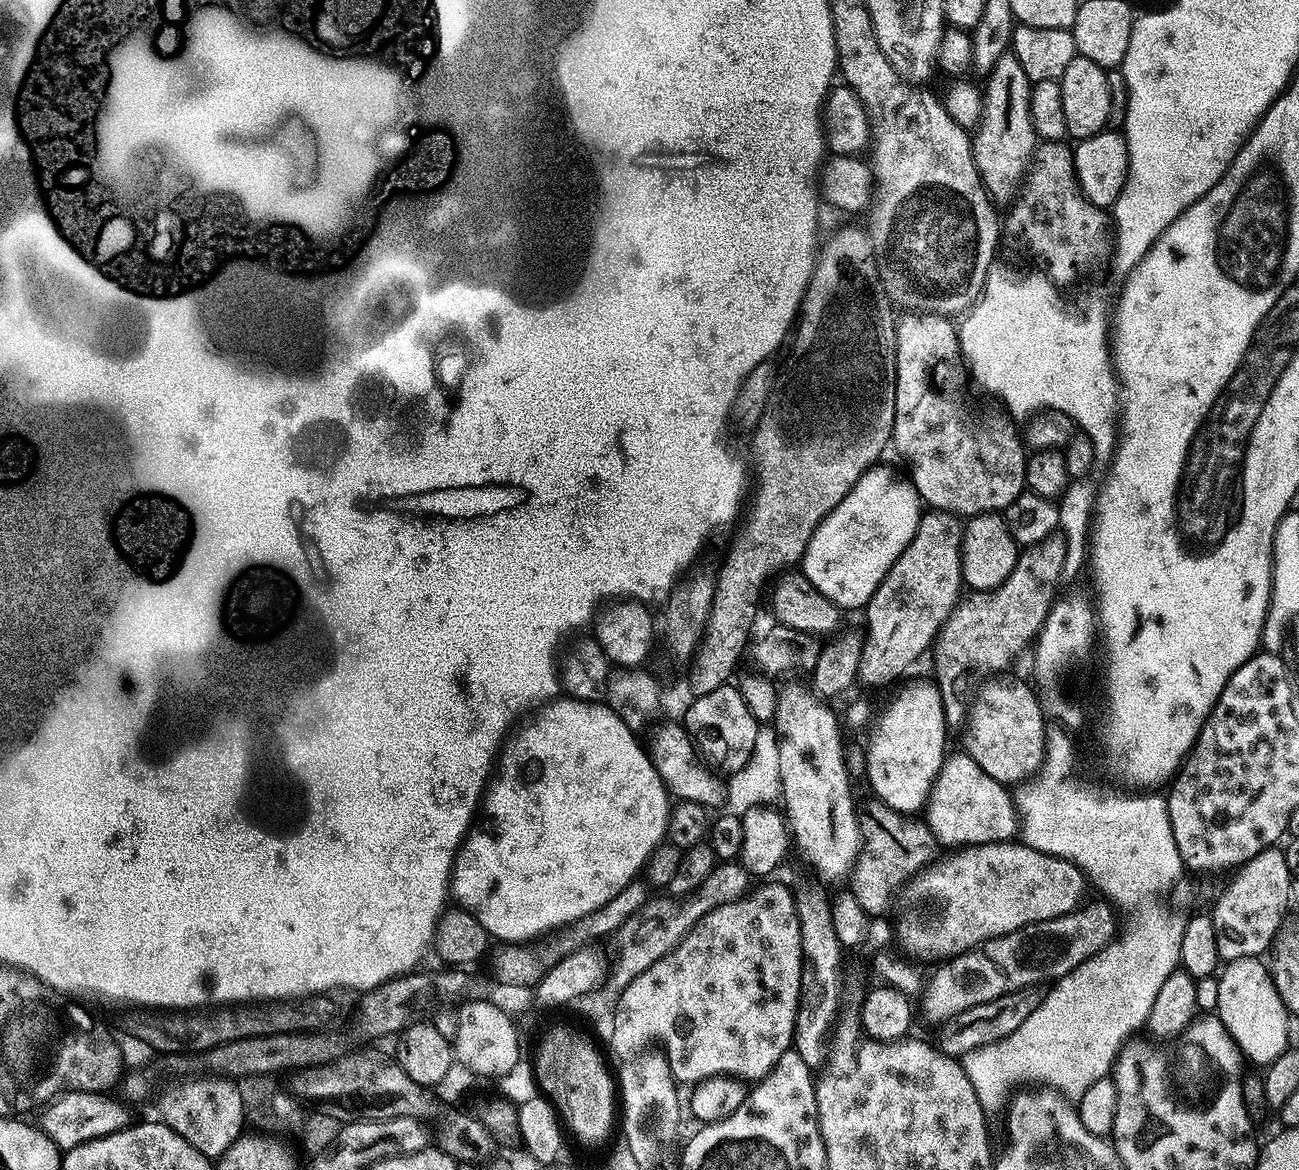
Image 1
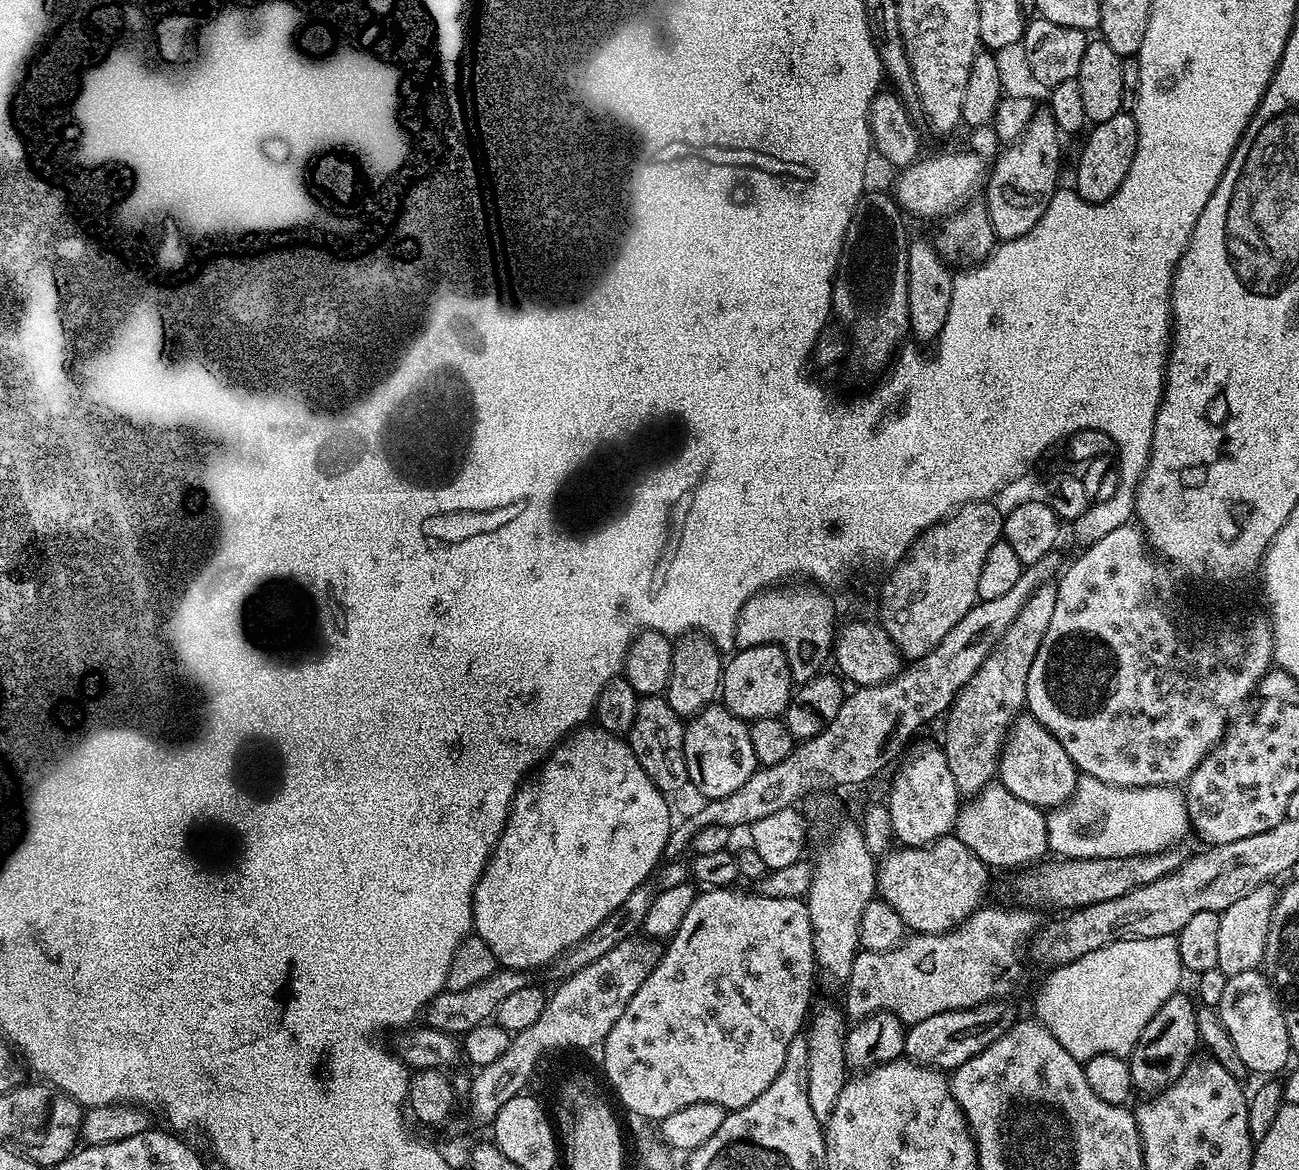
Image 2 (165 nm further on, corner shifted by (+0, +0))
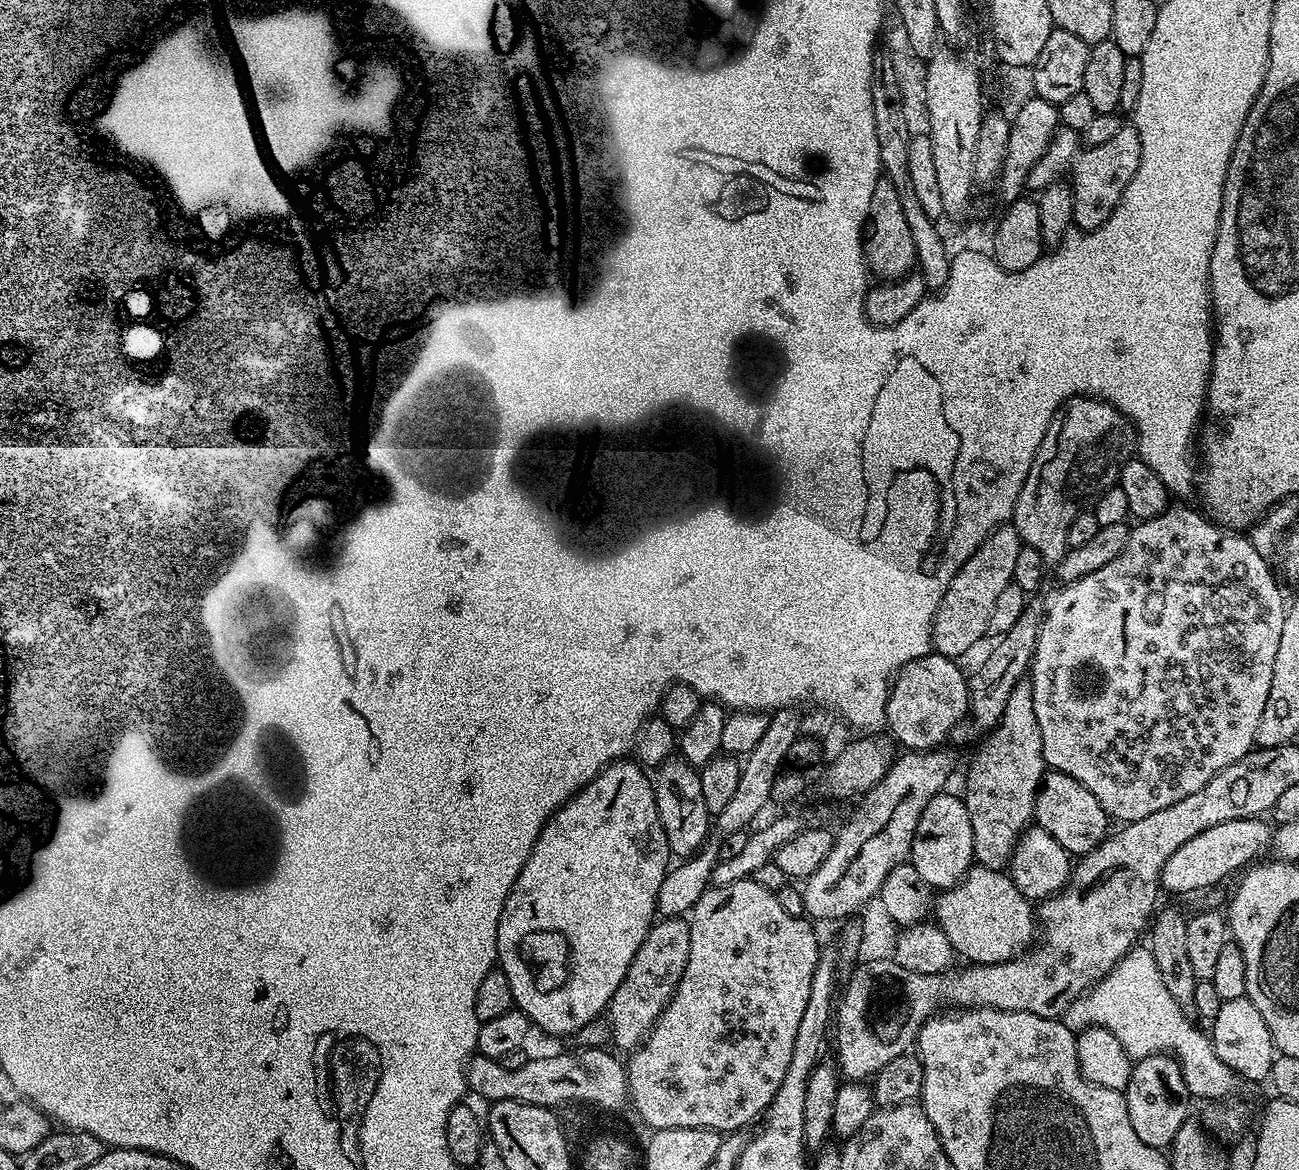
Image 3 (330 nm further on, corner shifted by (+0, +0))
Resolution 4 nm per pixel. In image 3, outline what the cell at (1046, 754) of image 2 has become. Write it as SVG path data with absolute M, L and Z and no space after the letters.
M1051 770L1045 771L1044 780L1040 783L1034 820L1038 827L1056 839L1058 846L1076 858L1093 852L1110 832L1108 811L1098 802L1098 798L1094 798L1094 794L1090 794L1082 782L1070 778L1070 774Z

